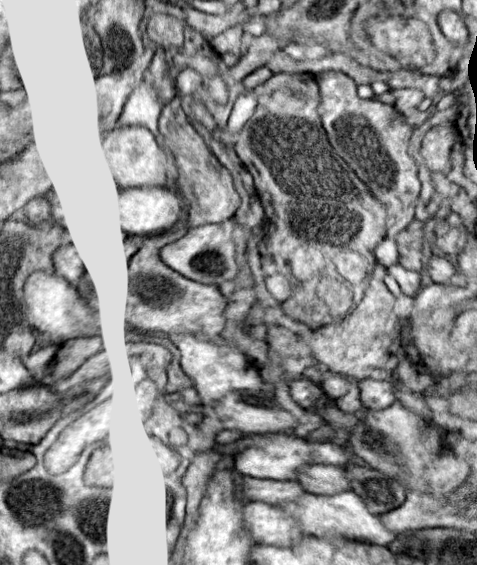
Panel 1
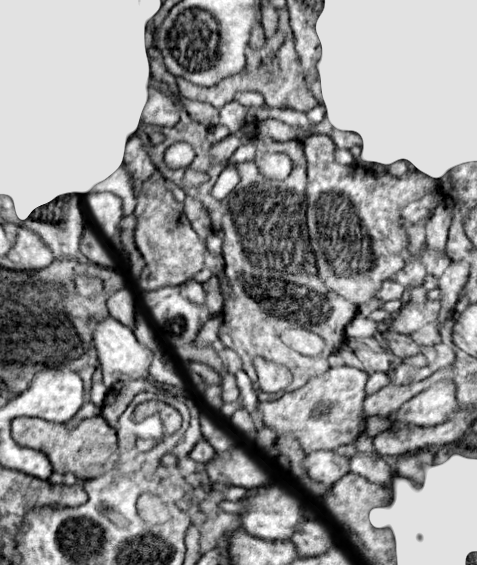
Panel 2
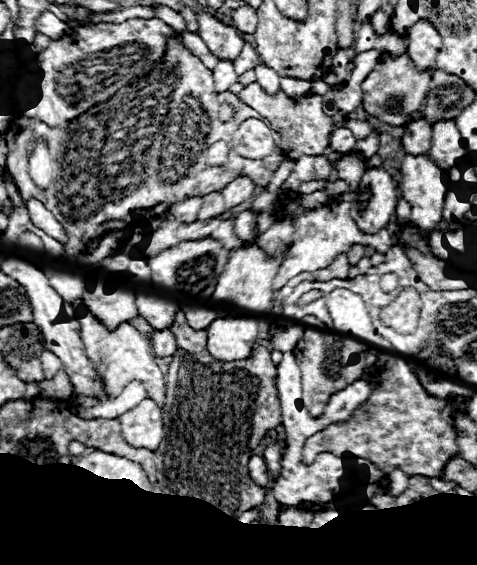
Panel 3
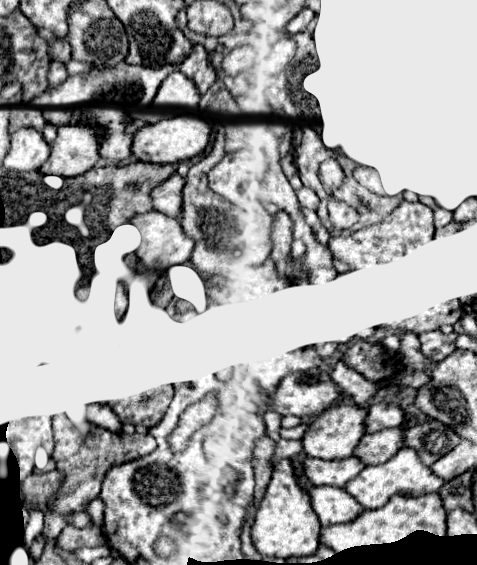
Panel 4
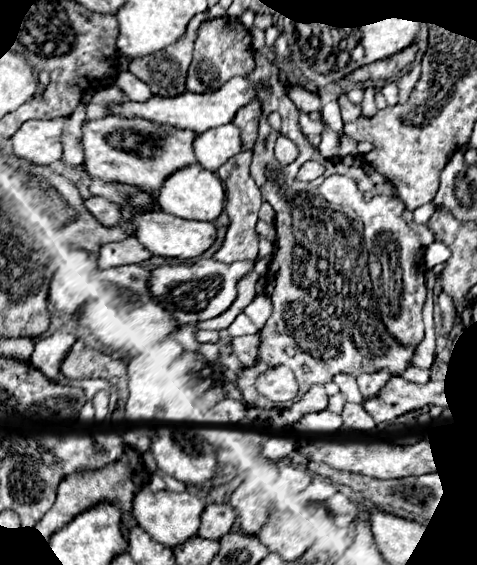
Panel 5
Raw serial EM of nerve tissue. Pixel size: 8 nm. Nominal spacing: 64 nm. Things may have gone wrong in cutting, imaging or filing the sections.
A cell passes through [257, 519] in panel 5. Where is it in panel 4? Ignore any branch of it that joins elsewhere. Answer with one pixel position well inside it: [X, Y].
[465, 391]

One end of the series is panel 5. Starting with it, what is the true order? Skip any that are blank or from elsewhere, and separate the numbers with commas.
5, 3, 1, 4, 2

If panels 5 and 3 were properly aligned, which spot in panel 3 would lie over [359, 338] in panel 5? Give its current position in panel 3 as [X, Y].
[173, 78]

